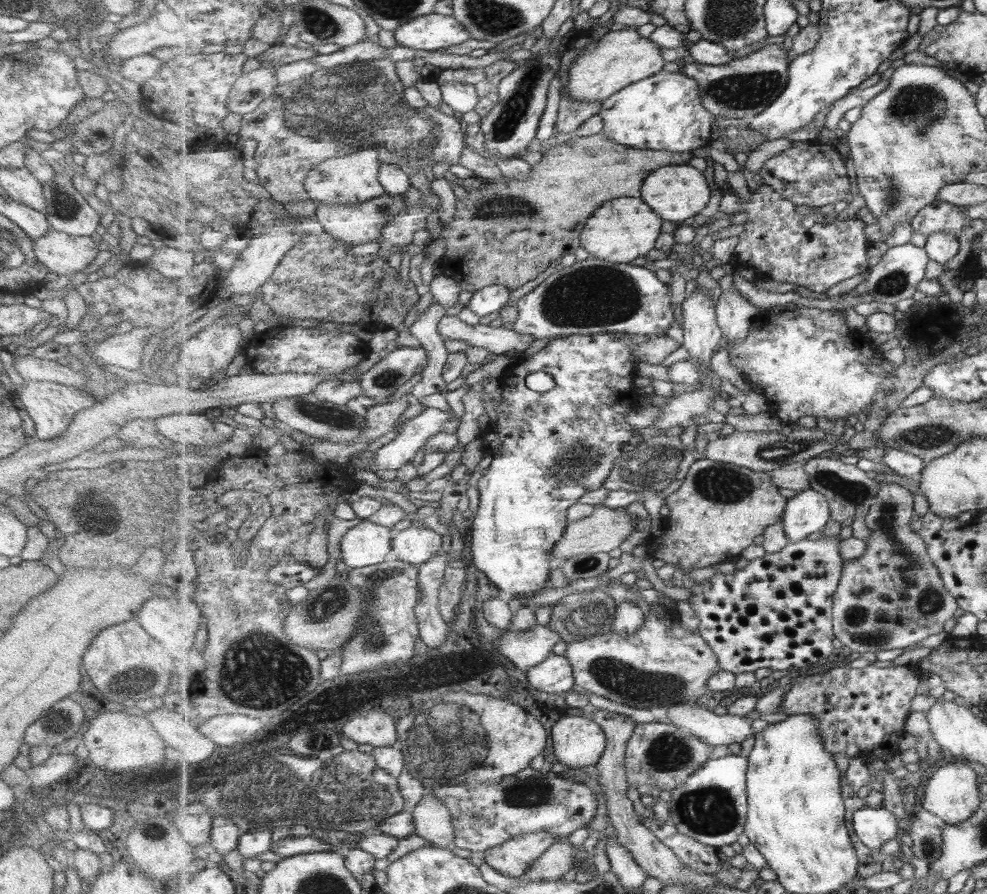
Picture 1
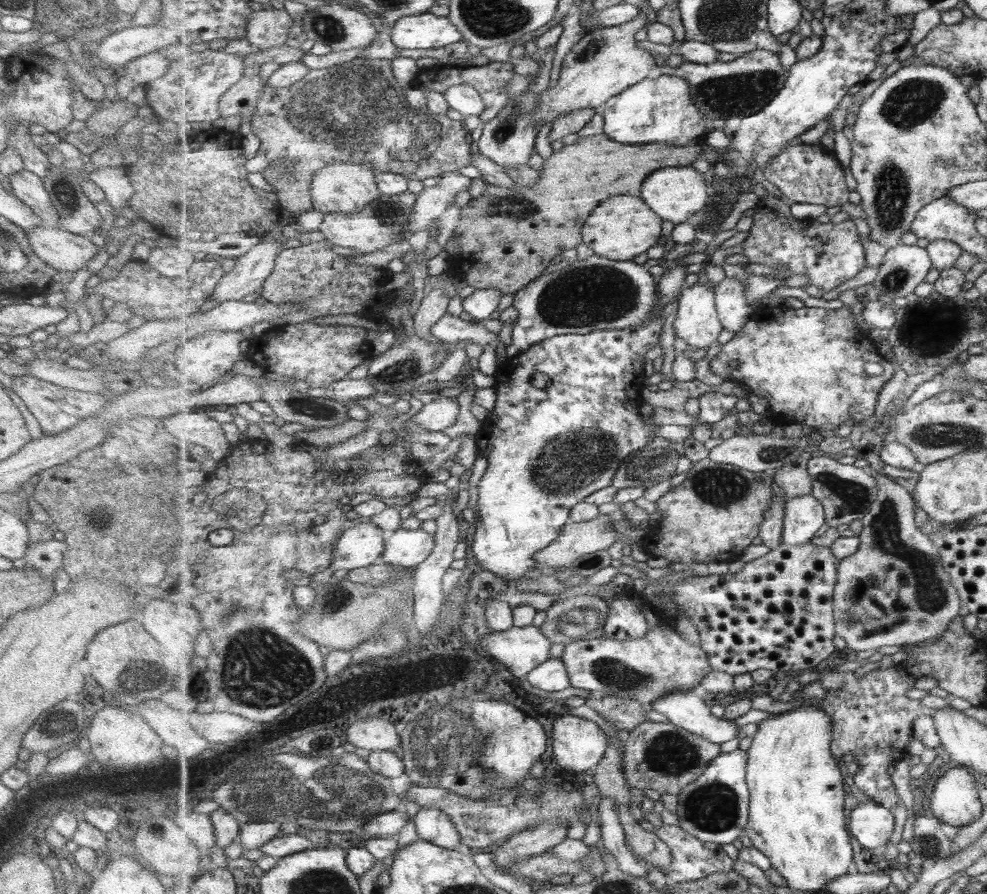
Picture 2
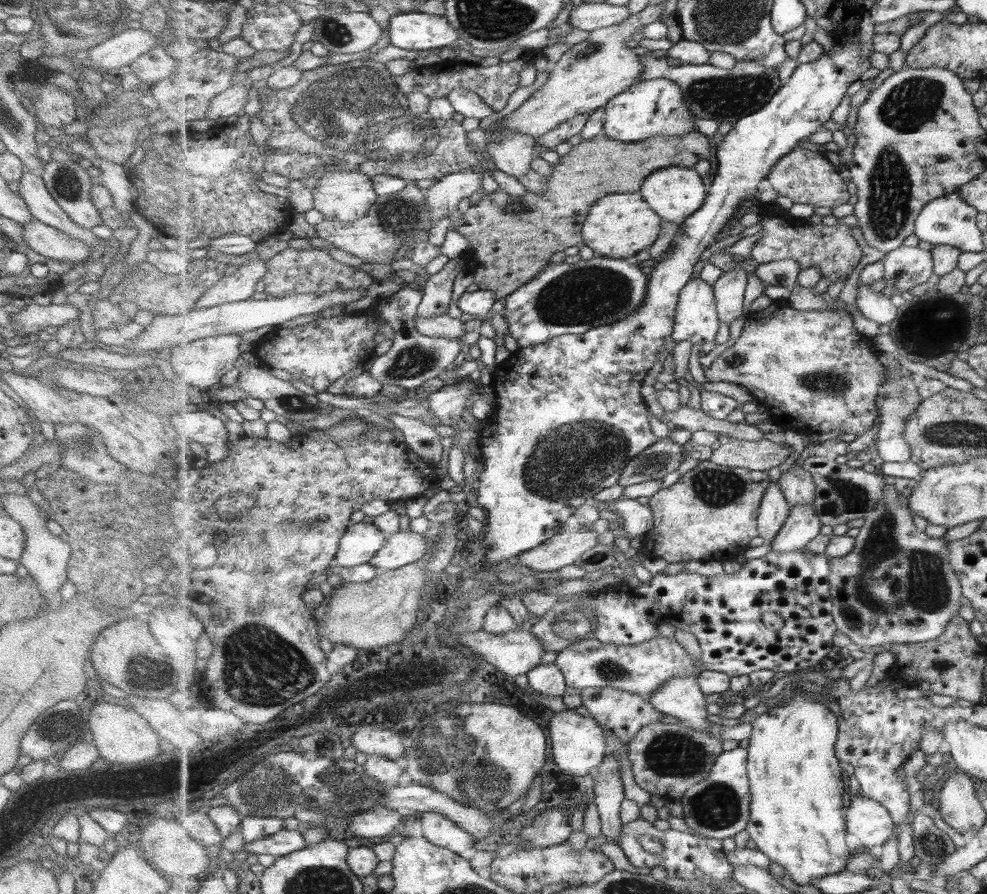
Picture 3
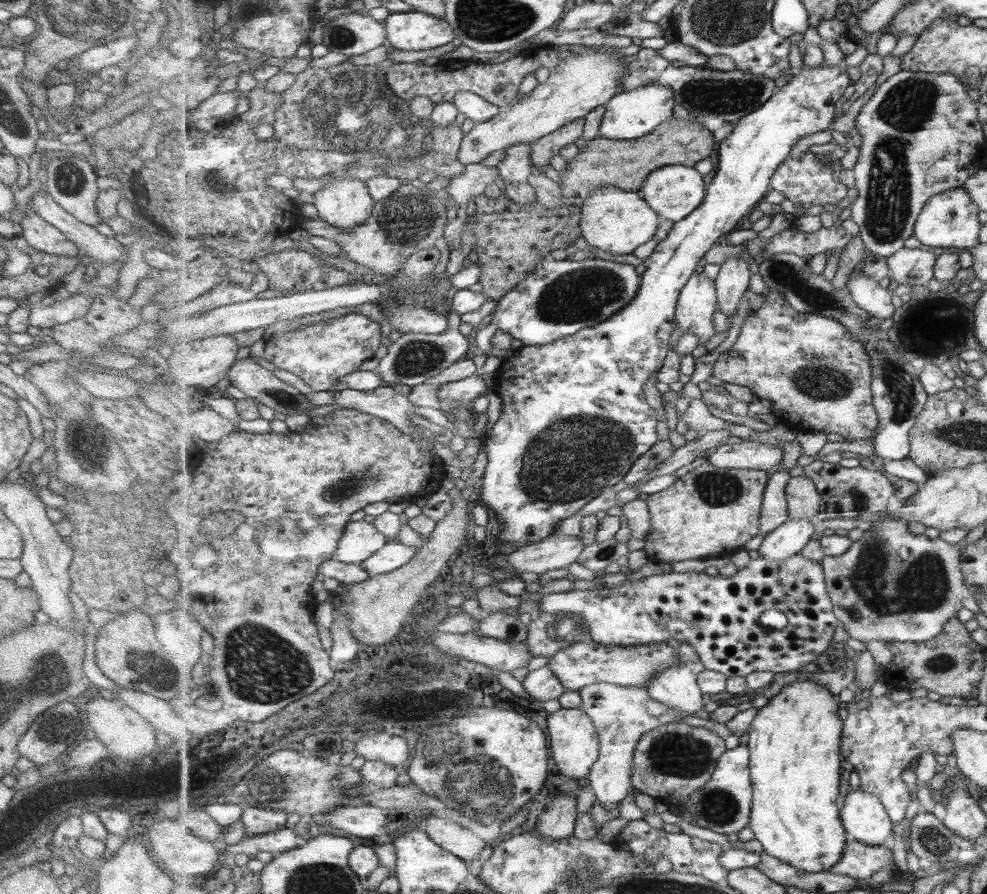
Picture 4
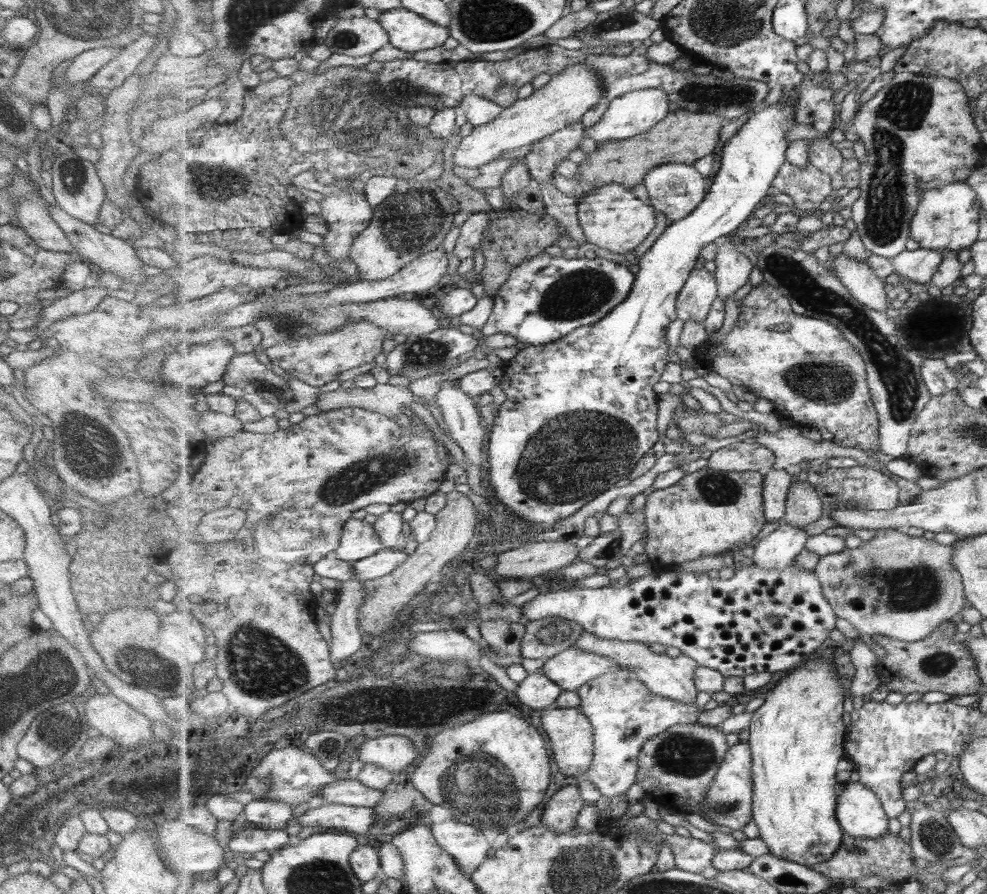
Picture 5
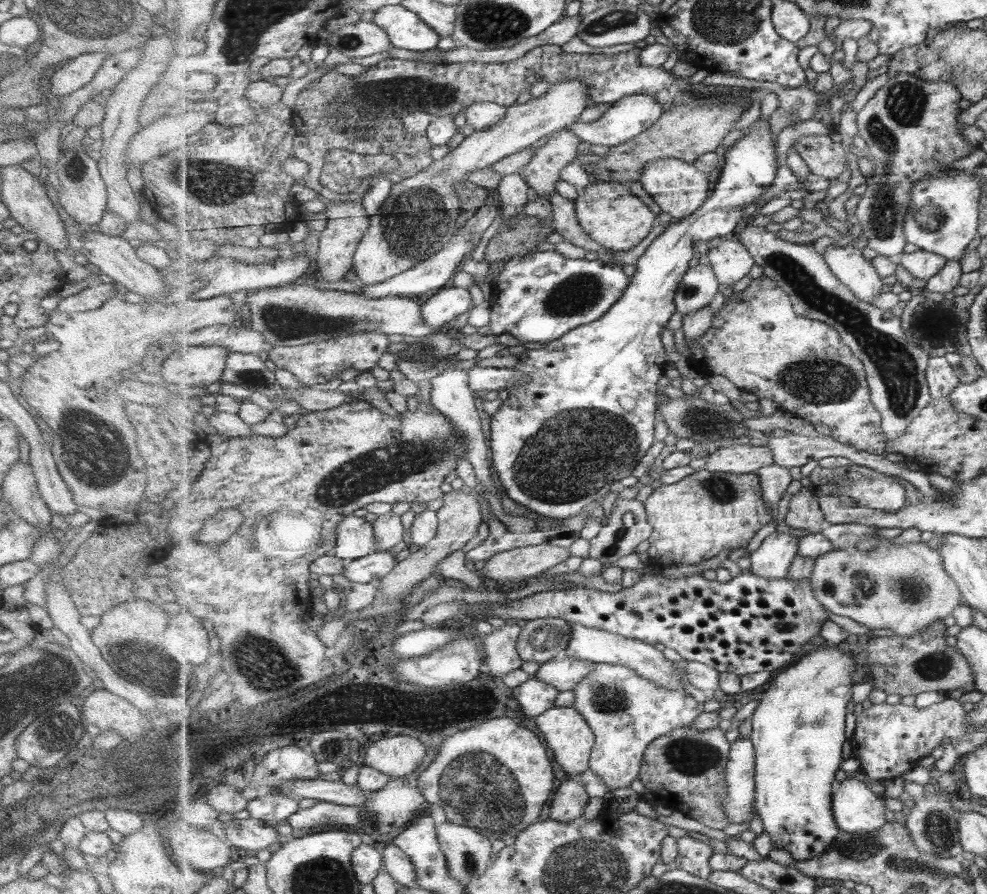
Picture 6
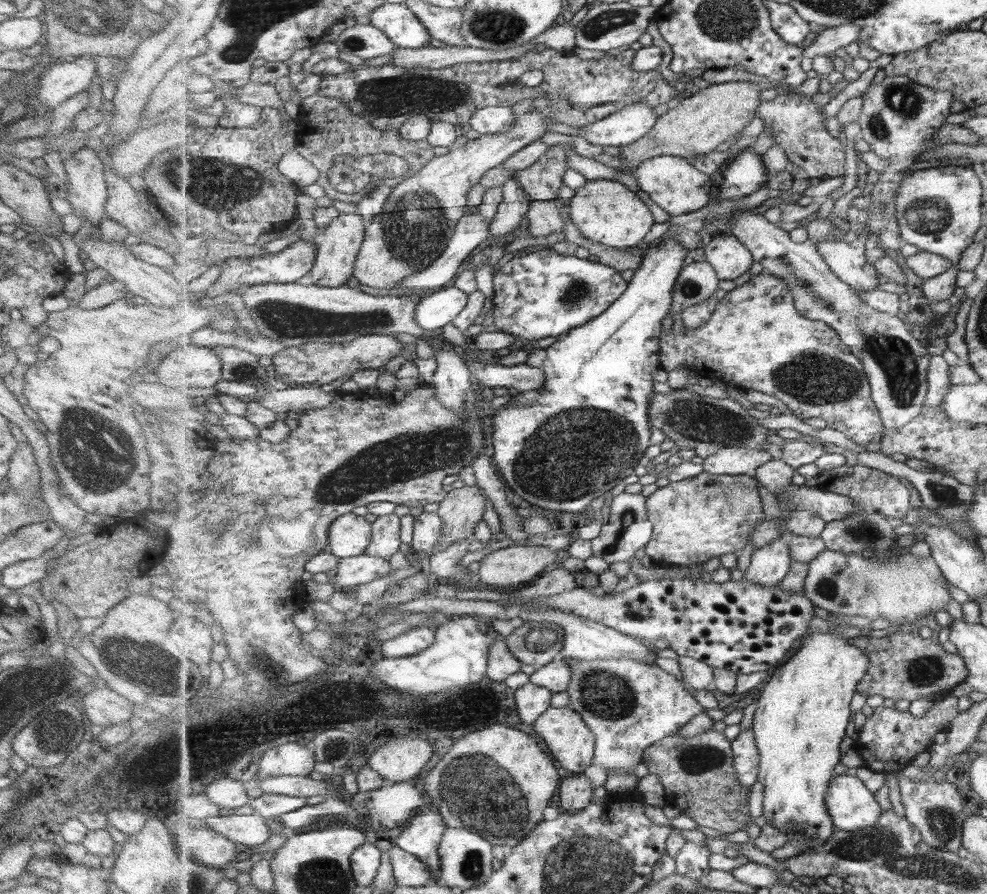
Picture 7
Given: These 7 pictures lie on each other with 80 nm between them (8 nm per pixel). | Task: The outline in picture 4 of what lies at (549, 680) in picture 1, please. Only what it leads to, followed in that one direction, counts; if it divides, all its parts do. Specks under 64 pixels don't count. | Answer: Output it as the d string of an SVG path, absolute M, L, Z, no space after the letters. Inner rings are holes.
M548 666L529 672L522 684L528 696L535 700L533 702L555 700L568 691L568 688L565 688L565 685L557 678L553 669Z

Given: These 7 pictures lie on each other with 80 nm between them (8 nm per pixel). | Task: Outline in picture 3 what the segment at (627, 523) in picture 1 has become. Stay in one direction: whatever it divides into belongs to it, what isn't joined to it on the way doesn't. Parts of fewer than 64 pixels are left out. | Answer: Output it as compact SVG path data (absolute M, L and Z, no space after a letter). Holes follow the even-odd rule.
M571 522L541 547L521 554L518 562L533 572L558 571L565 566L575 565L585 552L595 548L599 542L598 536L592 529L583 529L577 522Z

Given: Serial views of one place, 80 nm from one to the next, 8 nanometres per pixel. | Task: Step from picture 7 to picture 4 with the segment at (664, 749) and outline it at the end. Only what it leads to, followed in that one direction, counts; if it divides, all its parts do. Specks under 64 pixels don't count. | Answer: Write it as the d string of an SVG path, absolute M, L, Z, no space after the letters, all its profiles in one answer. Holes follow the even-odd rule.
M685 723L664 724L644 734L636 748L634 756L633 786L654 798L664 798L668 804L685 807L690 803L691 795L705 787L716 771L721 756L727 752L725 739L709 728L689 726Z

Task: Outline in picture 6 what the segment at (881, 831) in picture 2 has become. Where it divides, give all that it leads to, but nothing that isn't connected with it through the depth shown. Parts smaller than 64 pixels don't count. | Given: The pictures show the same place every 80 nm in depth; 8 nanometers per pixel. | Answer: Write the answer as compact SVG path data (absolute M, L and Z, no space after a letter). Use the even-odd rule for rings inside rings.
M851 777L836 784L832 809L841 830L864 833L879 830L887 823L886 801L867 786L866 782Z

